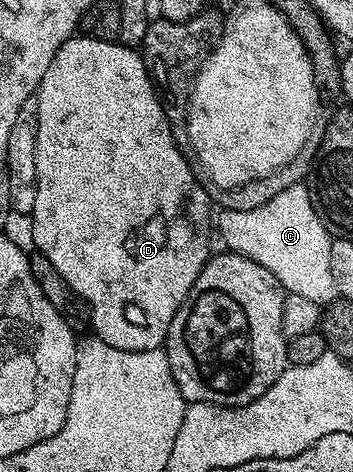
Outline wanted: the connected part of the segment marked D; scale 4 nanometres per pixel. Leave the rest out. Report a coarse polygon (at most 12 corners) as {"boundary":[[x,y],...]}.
{"boundary":[[141,54],[40,81],[32,237],[93,334],[157,351],[212,200]]}

